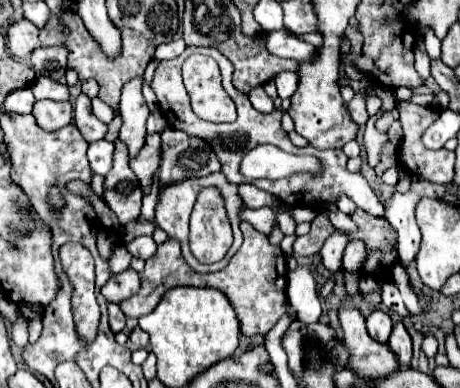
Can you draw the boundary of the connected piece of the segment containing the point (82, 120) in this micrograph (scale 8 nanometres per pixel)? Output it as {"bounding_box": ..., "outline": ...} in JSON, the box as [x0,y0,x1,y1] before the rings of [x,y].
{"bounding_box":[73,94,107,142],"outline":[[[79,94],[79,98],[75,100],[73,118],[75,118],[75,126],[79,128],[79,132],[83,134],[83,138],[87,142],[97,142],[107,132],[107,126],[93,116],[93,112],[91,112],[91,100],[85,94]]]}

